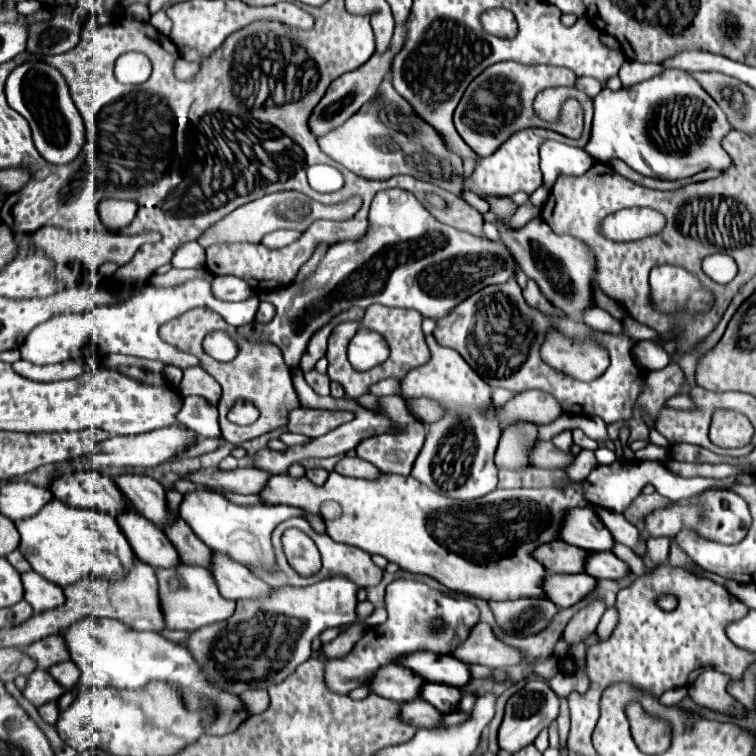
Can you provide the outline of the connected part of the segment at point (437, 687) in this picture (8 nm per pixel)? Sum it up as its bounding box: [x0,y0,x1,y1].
[422,684,462,714]

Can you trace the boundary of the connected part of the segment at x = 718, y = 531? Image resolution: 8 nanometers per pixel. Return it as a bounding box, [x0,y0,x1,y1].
[644,490,750,544]

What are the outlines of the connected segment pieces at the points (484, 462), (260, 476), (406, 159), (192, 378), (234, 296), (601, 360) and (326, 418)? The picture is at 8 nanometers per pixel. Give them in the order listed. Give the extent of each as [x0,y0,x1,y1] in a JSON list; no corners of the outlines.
[[402,336,500,500],[188,468,272,494],[318,80,464,196],[178,368,222,406],[212,276,254,302],[540,332,610,382],[288,408,352,438]]

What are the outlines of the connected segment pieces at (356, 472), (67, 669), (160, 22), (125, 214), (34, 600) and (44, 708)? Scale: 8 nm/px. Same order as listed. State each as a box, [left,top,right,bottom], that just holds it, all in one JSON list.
[[334,456,380,480],[50,662,80,690],[150,10,172,34],[100,200,138,226],[22,572,64,612],[38,700,60,724]]

